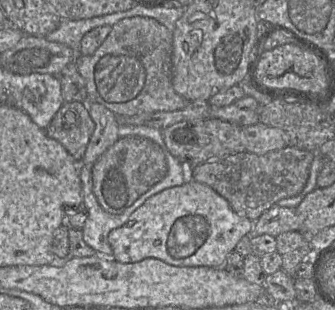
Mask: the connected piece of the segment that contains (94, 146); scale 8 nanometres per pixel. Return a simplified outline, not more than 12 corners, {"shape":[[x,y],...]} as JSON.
{"shape":[[88,101],[95,124],[81,165],[93,166],[118,139],[119,118]]}

